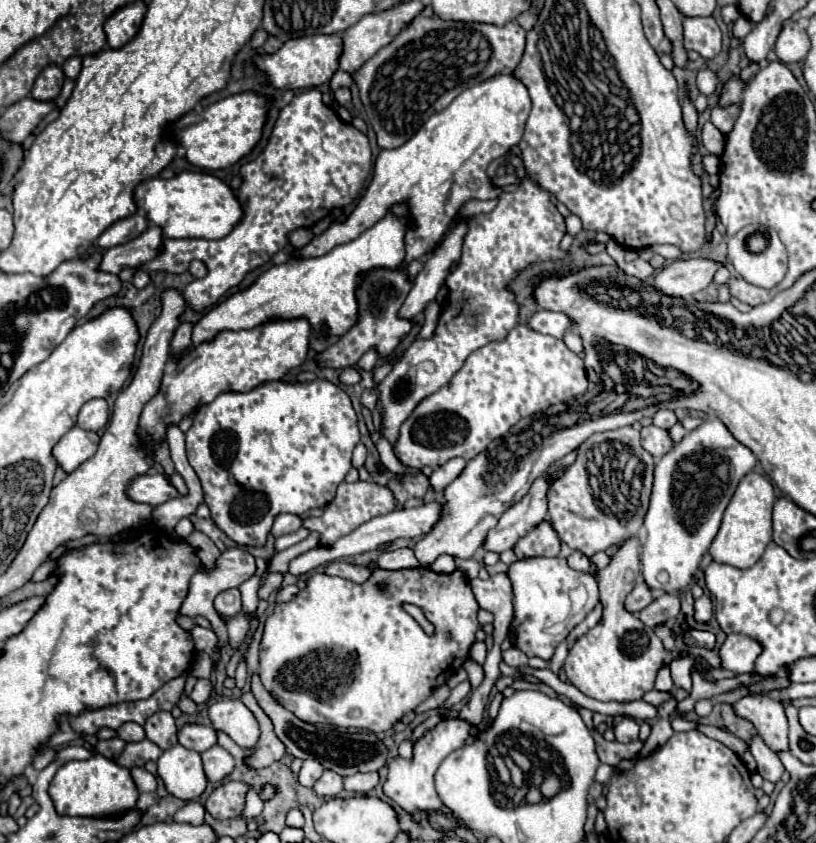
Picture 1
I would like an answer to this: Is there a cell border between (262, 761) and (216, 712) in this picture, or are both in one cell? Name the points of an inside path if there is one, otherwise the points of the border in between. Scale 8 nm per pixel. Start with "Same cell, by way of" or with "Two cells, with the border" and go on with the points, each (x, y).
Two cells, with the border (240, 698), (256, 717), (261, 730), (257, 746), (250, 751)

